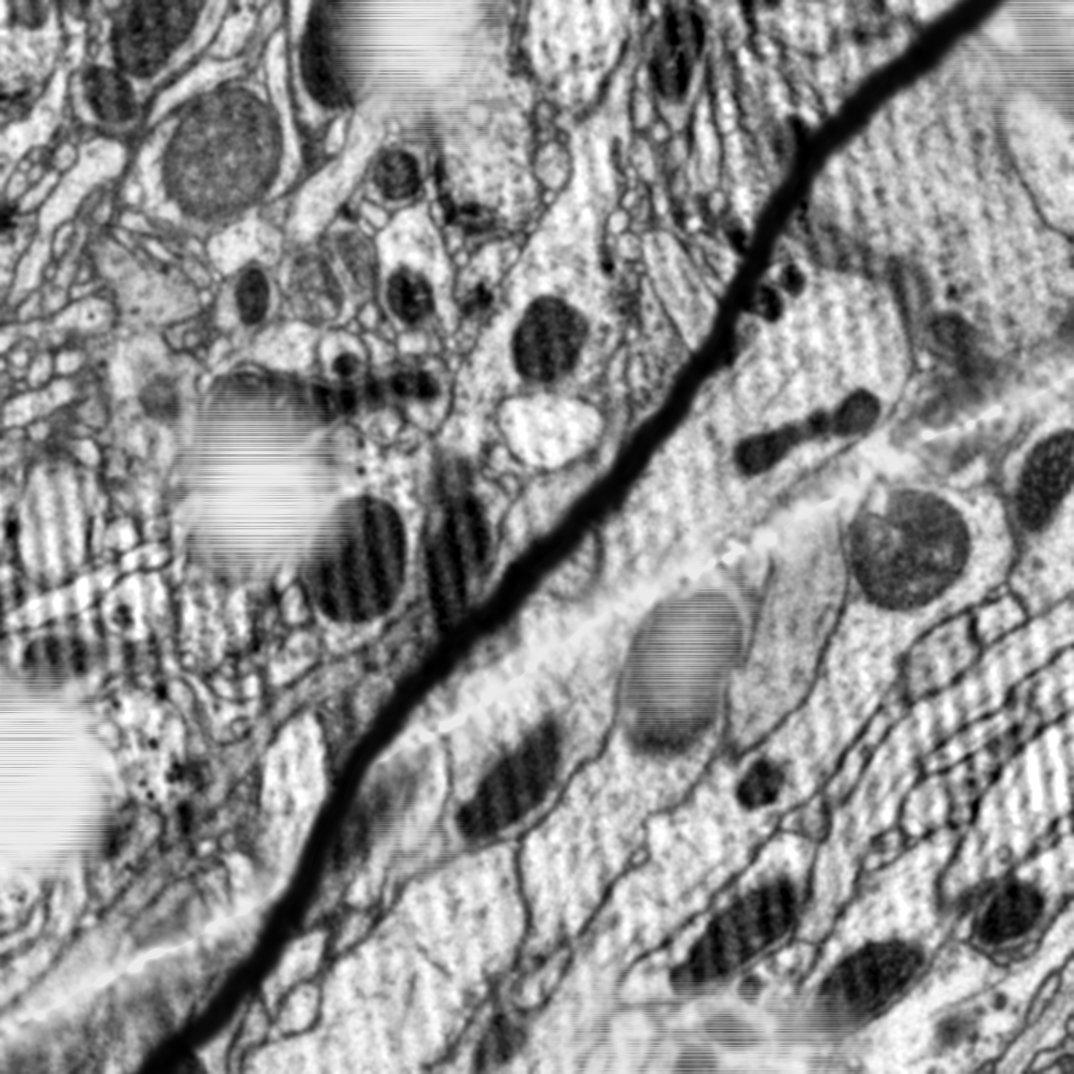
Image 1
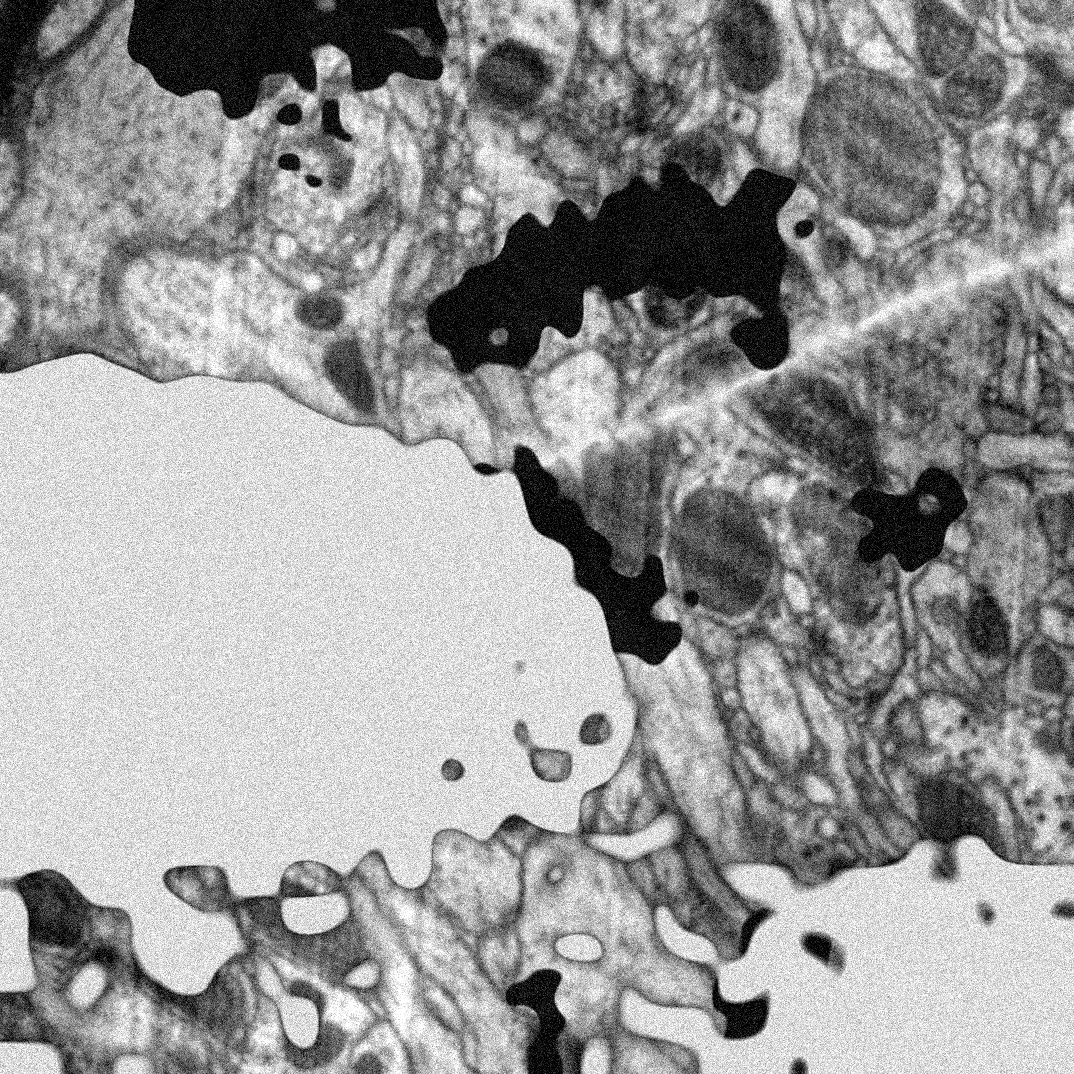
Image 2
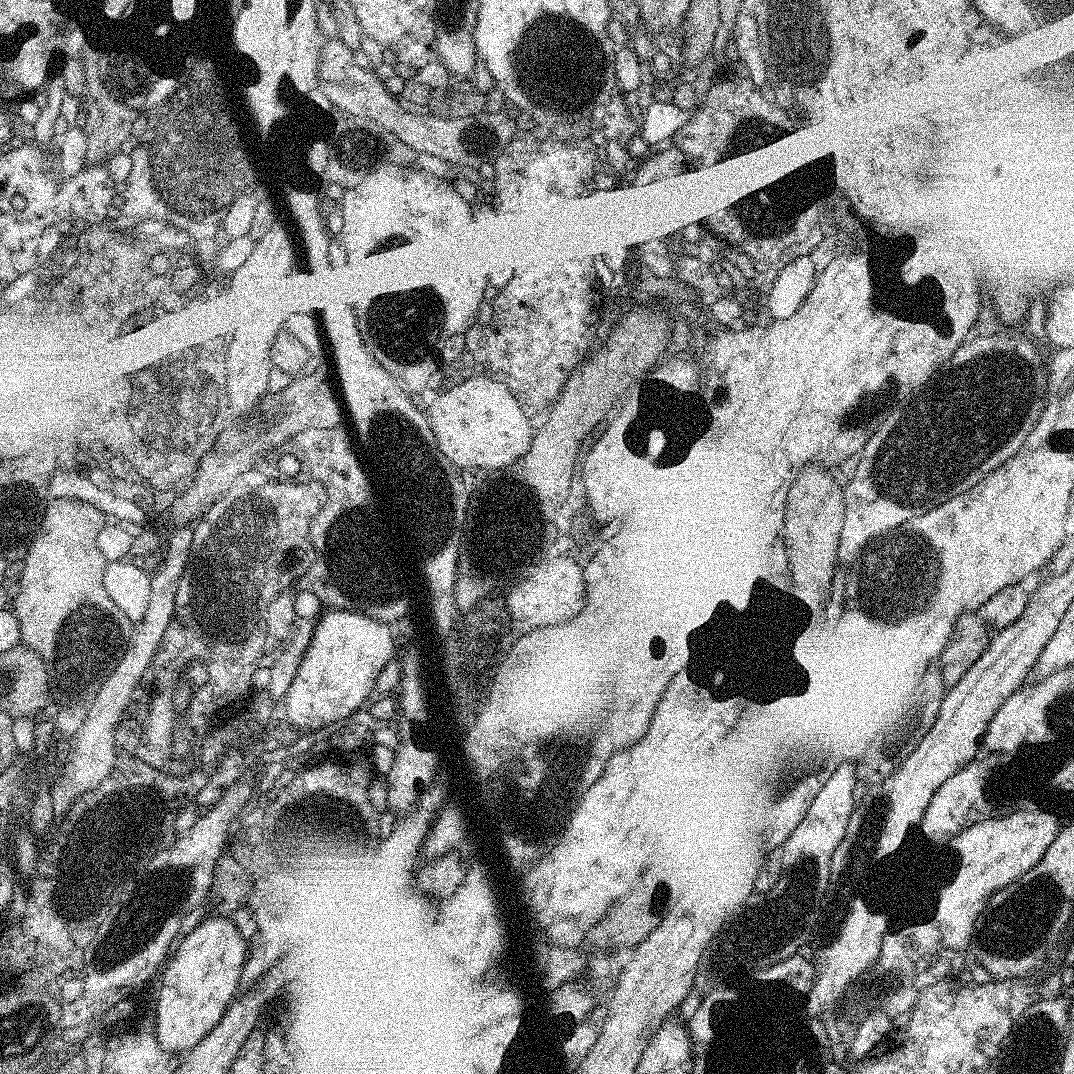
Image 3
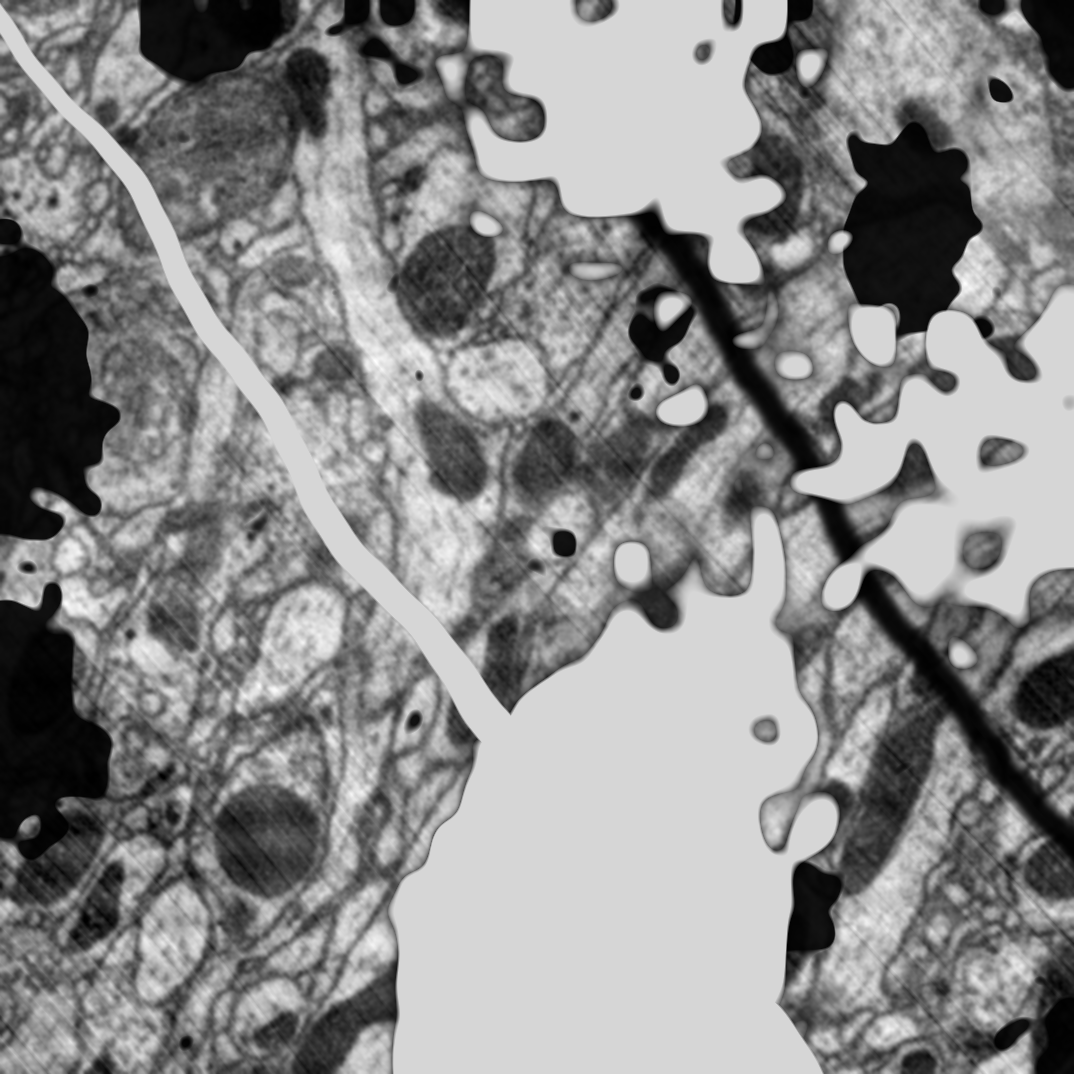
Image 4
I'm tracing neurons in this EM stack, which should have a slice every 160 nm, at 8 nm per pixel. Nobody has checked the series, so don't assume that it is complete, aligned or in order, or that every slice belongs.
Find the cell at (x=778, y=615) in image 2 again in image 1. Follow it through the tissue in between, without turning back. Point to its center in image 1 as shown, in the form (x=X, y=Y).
(x=295, y=610)

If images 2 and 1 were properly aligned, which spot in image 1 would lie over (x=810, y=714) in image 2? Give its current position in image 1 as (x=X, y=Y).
(x=259, y=726)

